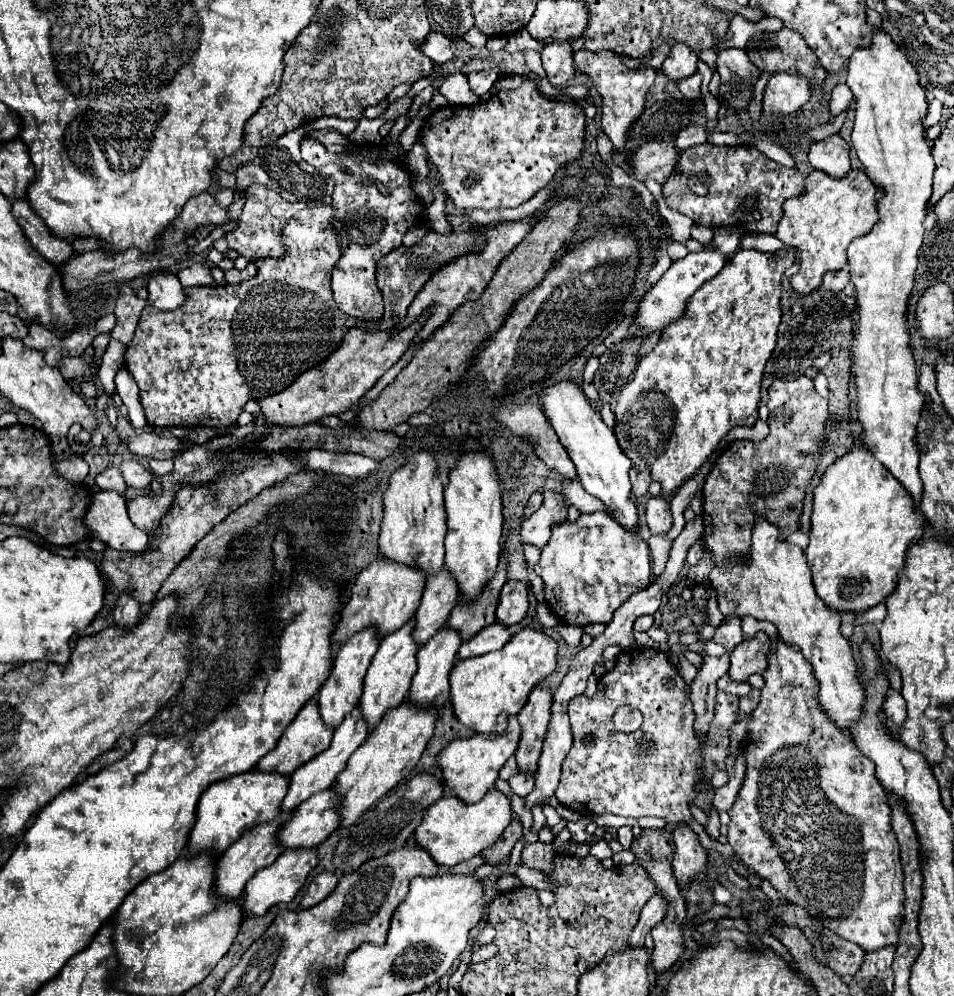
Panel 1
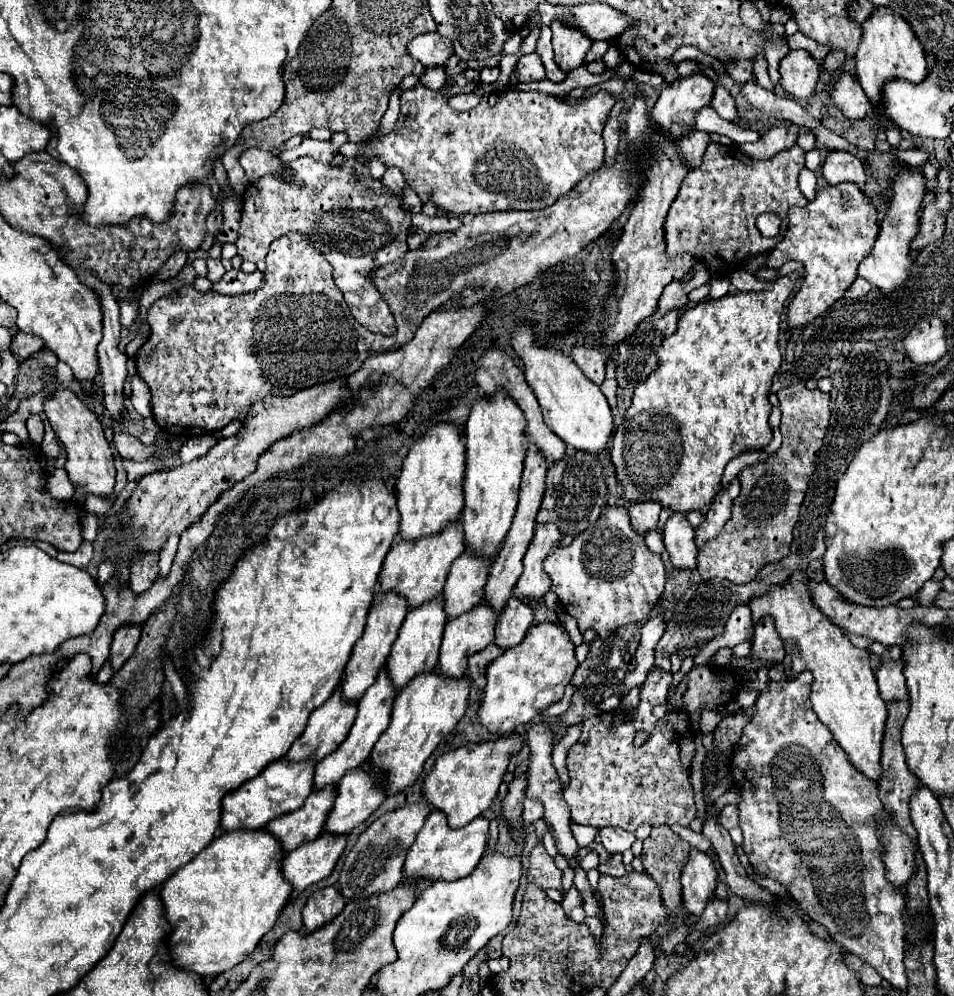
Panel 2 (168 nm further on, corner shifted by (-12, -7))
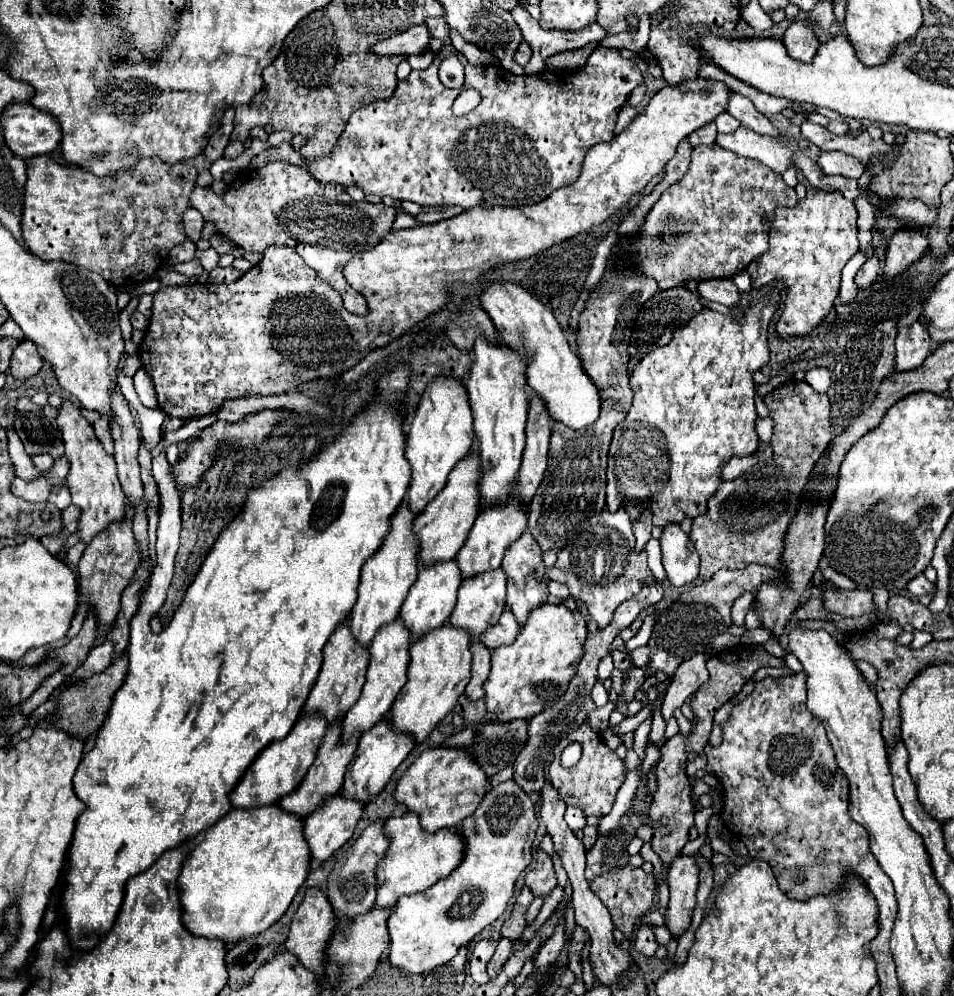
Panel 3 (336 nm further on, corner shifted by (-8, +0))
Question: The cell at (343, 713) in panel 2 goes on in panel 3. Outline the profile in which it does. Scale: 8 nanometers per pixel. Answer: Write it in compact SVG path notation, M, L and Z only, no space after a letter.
M348 620L342 622L334 630L334 634L330 636L328 646L324 646L322 670L318 674L316 684L312 686L312 692L310 692L310 696L306 700L306 706L304 706L304 712L316 712L316 710L320 710L326 716L328 724L332 724L340 714L344 714L346 710L350 710L354 706L356 698L362 692L368 660L370 660L368 648L356 648L356 640L352 640L352 632L348 628Z

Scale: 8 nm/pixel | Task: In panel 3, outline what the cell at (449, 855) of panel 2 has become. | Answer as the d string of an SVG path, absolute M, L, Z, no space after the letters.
M406 812L398 818L388 818L384 824L384 836L390 840L390 846L376 868L376 902L374 906L392 908L396 900L404 894L418 894L428 890L440 878L446 878L464 856L464 842L460 834L452 834L450 830L438 830L436 834L428 834L420 828L418 816Z

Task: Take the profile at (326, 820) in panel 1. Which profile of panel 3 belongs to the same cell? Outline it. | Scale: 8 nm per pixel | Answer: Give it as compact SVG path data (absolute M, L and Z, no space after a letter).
M382 718L374 728L370 728L368 732L364 732L360 736L352 766L350 766L350 770L346 772L346 778L344 778L342 794L346 798L360 800L360 802L368 802L368 800L376 798L376 794L390 782L390 776L400 766L400 762L410 754L414 744L416 744L414 736L394 730L390 720Z

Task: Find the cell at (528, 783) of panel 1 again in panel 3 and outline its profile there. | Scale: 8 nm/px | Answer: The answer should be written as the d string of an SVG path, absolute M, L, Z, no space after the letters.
M506 780L490 788L480 806L476 808L476 812L458 826L458 832L466 842L462 864L448 878L438 880L432 888L414 896L400 896L400 900L396 902L394 912L388 918L388 930L392 938L390 964L410 974L422 974L438 966L444 966L454 958L460 946L468 946L474 936L478 936L486 926L490 926L496 918L500 918L502 912L506 910L508 900L514 894L516 878L532 860L532 842L536 830L538 820L534 802L528 794L524 794L524 790L514 780Z

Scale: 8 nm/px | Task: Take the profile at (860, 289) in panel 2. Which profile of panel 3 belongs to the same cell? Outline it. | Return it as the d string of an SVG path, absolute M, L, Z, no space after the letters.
M872 256L872 258L868 258L868 260L864 262L864 266L858 270L858 274L856 274L856 284L858 284L860 288L870 286L870 284L878 278L878 272L880 272L880 260L878 260L876 256Z

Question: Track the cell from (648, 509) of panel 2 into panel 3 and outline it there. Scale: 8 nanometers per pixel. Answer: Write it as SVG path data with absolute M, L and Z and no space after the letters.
M644 512L644 516L634 524L634 536L636 536L636 550L644 550L646 542L650 540L650 528L652 528L652 514Z

